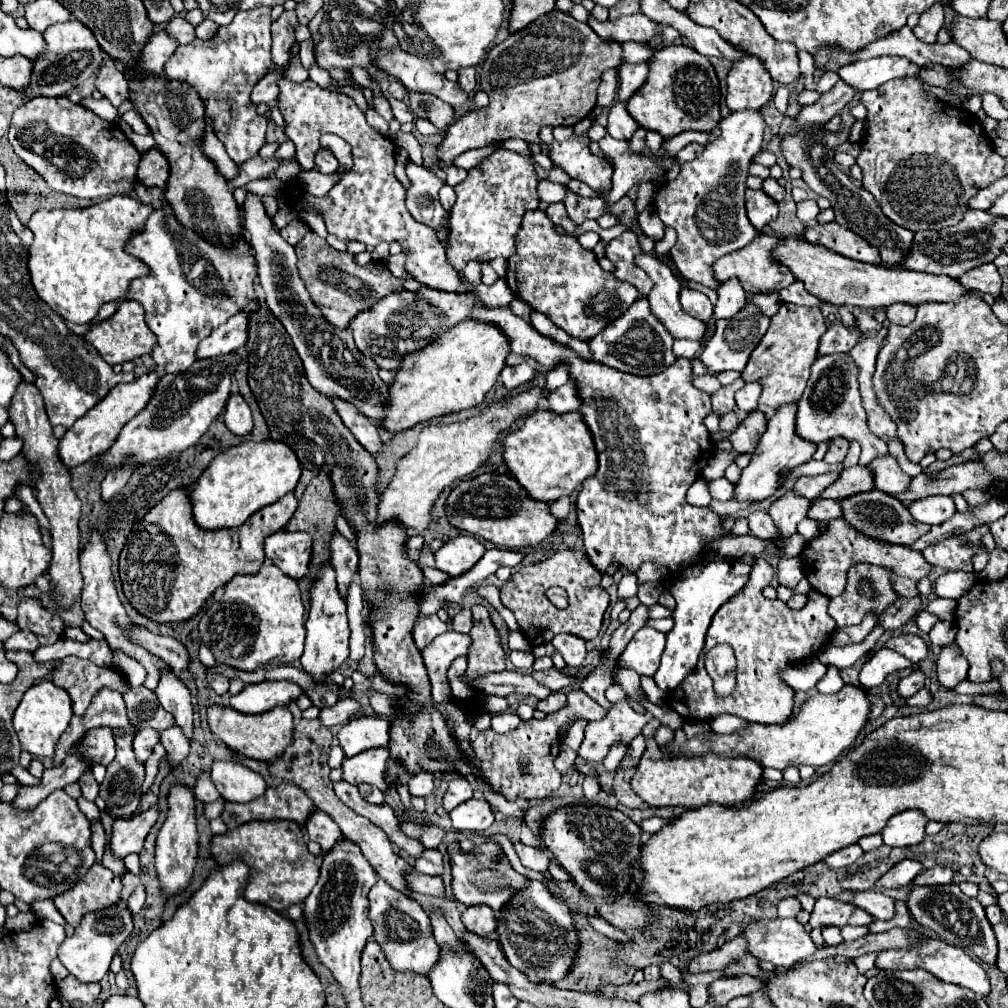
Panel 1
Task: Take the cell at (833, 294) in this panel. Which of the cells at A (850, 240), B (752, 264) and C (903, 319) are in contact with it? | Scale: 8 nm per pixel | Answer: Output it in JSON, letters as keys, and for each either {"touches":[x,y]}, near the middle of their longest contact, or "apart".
{"A":{"touches":[840,253]},"B":{"touches":[781,262]},"C":{"touches":[901,303]}}

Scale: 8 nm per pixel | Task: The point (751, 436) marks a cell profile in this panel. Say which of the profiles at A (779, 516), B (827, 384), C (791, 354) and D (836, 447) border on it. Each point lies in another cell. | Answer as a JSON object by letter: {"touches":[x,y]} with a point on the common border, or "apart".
{"A":"apart","B":"apart","C":{"touches":[763,413]},"D":"apart"}

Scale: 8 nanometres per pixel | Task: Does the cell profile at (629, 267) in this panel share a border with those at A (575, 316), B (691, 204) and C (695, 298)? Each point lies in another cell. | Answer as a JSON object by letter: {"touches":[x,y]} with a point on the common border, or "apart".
{"A":{"touches":[628,282]},"B":"apart","C":"apart"}

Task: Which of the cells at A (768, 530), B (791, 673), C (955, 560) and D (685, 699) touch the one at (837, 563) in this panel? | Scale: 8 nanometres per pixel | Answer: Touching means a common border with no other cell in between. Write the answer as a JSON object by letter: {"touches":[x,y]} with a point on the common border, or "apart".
{"A":"apart","B":"apart","C":{"touches":[926,559]},"D":{"touches":[821,593]}}

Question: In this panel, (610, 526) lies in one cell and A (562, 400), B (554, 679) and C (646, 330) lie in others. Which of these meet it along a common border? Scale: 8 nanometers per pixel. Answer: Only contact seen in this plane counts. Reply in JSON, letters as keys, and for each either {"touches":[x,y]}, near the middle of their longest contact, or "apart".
{"A":{"touches":[579,392]},"B":"apart","C":{"touches":[634,373]}}

